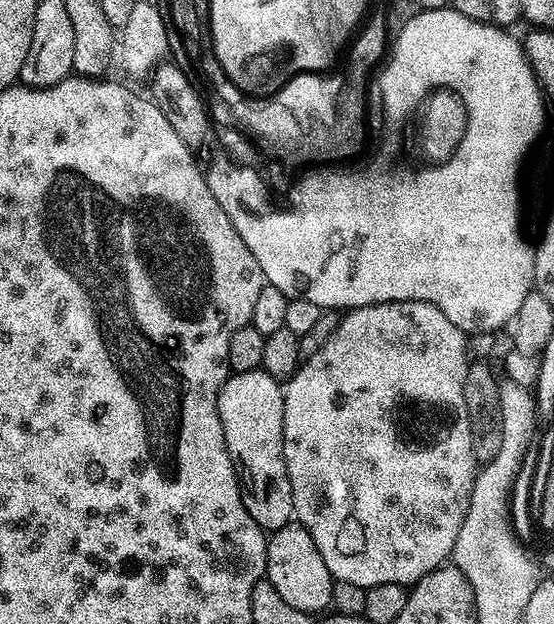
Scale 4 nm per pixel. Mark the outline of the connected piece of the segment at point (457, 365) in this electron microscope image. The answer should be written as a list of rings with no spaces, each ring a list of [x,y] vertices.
[[[389,301],[379,305],[365,305],[351,309],[339,320],[328,343],[324,343],[311,357],[298,366],[298,372],[285,382],[284,403],[284,459],[292,483],[292,503],[297,524],[303,525],[316,543],[316,551],[328,563],[328,571],[335,581],[356,583],[364,590],[380,583],[396,583],[413,586],[424,575],[441,569],[453,554],[454,544],[466,524],[466,512],[470,510],[470,497],[476,491],[474,480],[478,477],[480,462],[474,454],[474,437],[469,425],[468,407],[464,391],[470,375],[471,358],[466,358],[467,334],[444,315],[442,309],[427,301]]]

